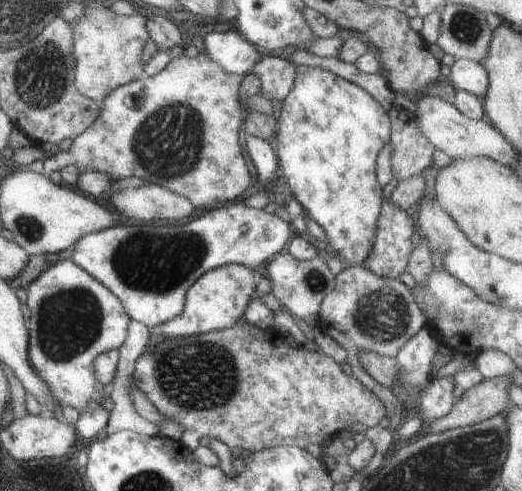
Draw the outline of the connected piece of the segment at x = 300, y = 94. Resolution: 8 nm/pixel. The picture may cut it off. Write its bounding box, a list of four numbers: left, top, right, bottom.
[273,65,390,266]

